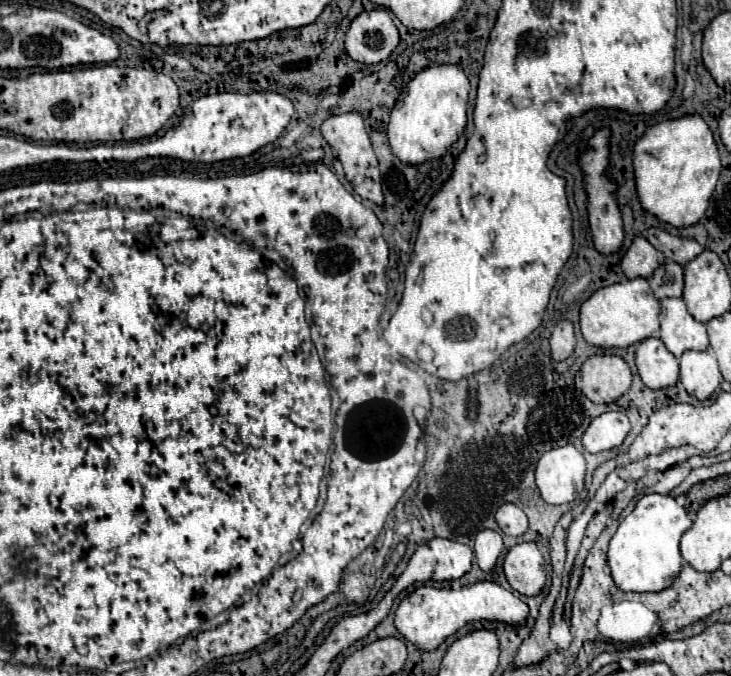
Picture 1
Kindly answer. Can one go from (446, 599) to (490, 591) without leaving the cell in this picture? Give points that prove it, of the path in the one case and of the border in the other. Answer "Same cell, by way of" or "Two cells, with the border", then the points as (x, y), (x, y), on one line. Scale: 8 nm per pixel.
Same cell, by way of (468, 600)

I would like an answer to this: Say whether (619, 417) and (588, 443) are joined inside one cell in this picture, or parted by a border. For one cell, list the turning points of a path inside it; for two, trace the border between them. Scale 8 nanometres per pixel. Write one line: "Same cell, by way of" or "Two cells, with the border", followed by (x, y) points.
Same cell, by way of (610, 419)

